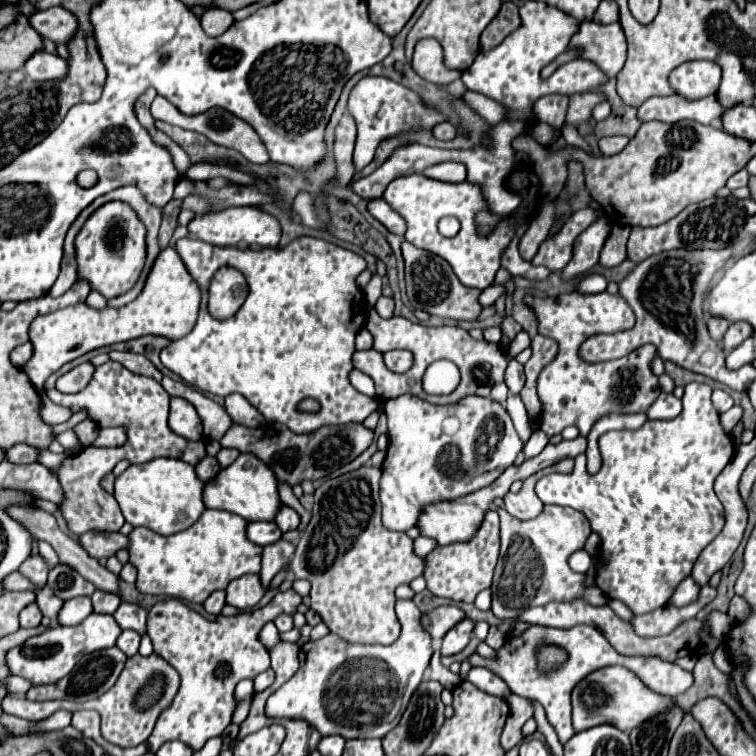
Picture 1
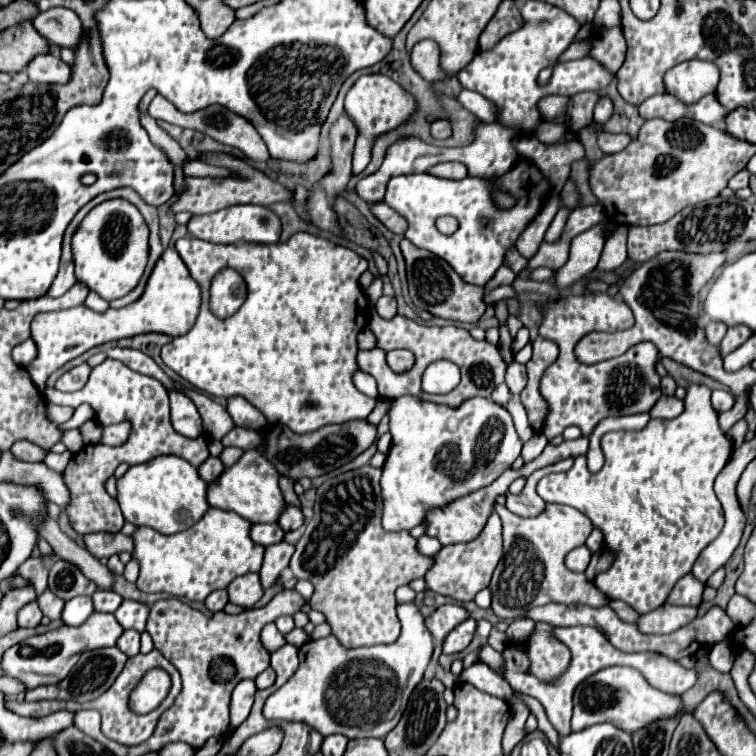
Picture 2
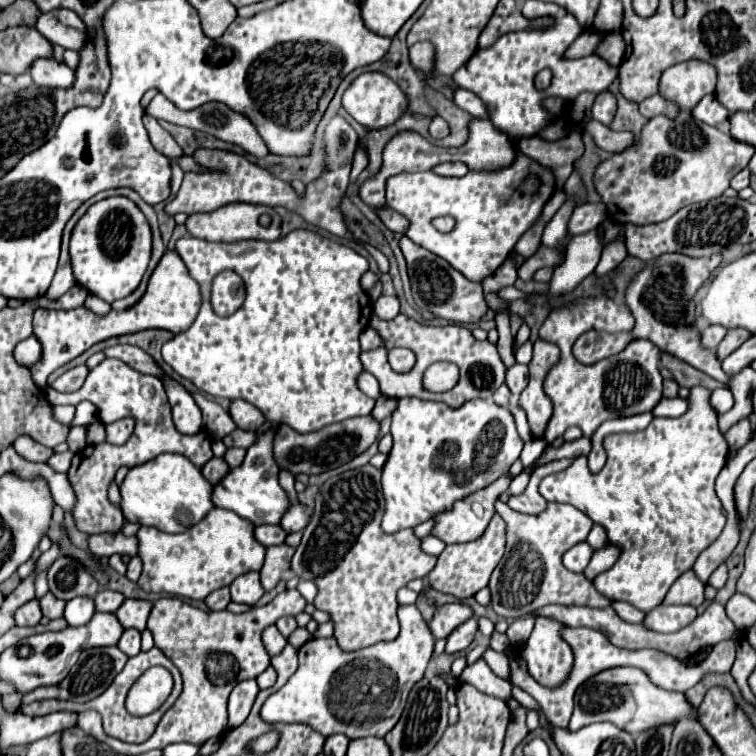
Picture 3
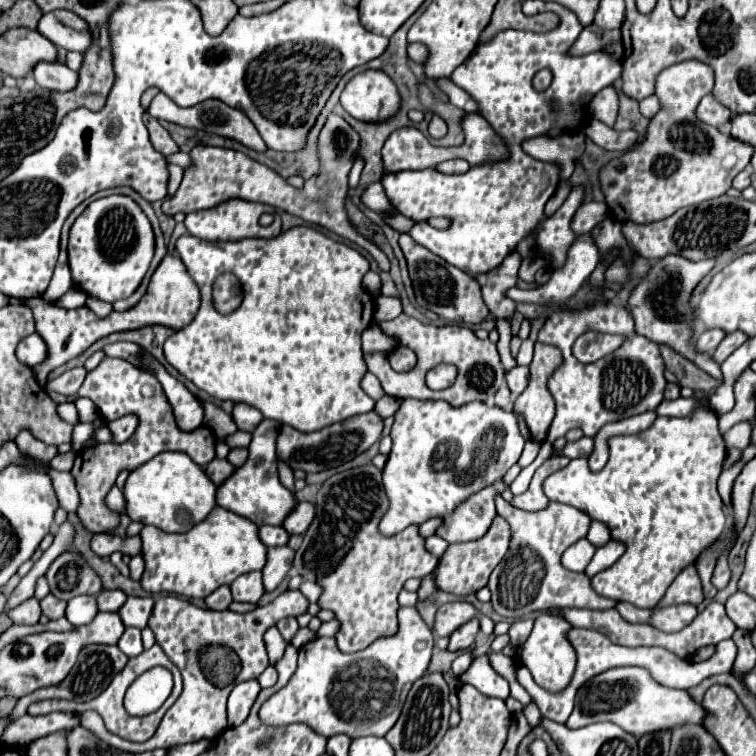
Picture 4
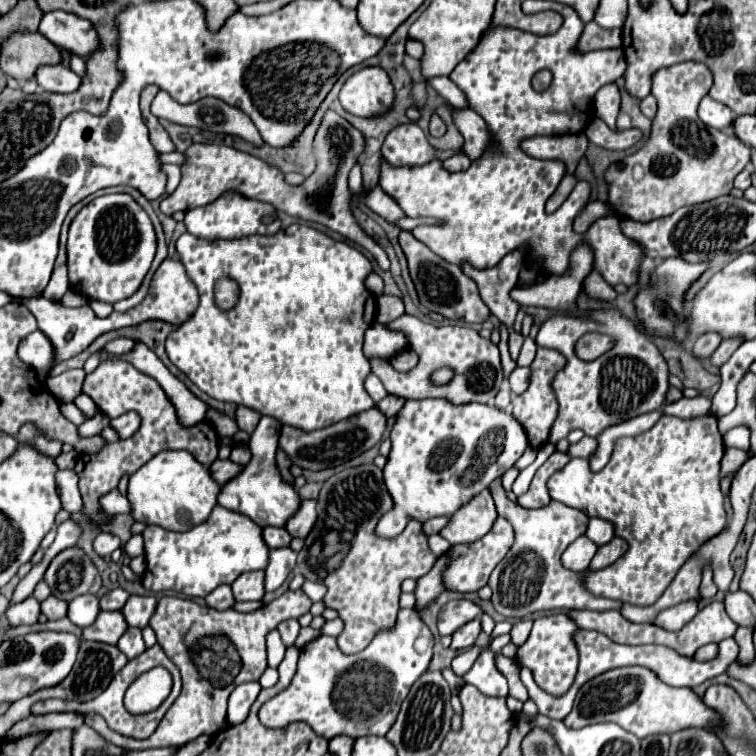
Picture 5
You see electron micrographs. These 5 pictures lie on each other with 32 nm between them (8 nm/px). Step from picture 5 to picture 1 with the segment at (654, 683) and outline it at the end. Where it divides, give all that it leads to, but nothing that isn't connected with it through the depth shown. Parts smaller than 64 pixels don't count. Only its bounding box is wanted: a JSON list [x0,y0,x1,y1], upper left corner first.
[572,666,672,732]

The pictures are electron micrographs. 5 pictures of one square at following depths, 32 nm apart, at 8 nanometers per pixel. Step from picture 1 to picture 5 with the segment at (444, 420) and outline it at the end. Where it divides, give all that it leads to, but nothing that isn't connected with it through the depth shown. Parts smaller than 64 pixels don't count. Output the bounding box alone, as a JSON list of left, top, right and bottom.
[376,398,528,538]

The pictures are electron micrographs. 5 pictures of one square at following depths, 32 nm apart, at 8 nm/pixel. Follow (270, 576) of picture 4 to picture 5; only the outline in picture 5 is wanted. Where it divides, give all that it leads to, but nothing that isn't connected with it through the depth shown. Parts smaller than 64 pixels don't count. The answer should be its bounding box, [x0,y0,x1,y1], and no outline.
[264,548,296,592]

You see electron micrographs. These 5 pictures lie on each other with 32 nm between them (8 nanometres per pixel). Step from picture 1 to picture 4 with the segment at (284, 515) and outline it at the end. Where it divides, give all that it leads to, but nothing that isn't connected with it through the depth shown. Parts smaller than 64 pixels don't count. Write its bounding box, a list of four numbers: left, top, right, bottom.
[282,502,314,534]

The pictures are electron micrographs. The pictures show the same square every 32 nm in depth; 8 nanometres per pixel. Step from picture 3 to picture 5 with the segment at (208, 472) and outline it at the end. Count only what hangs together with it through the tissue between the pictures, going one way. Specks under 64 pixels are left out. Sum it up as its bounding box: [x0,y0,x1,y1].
[210,460,242,486]

